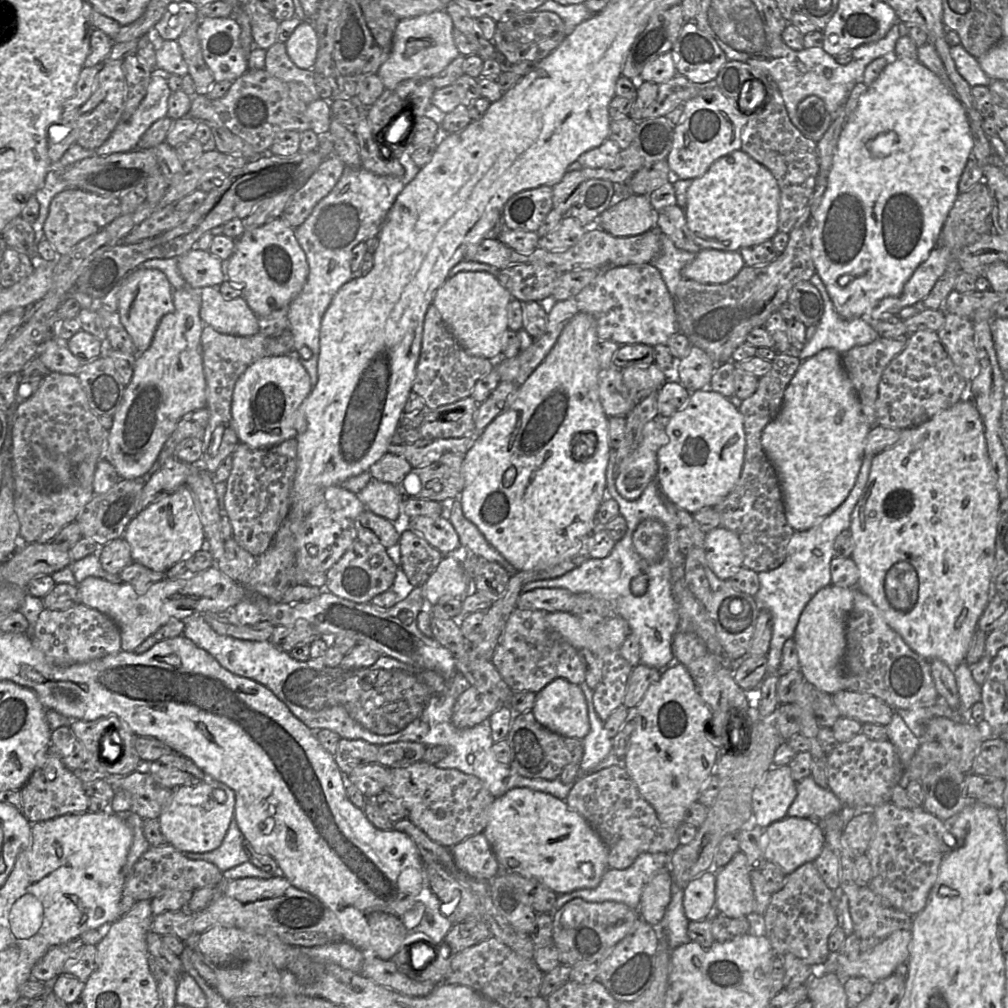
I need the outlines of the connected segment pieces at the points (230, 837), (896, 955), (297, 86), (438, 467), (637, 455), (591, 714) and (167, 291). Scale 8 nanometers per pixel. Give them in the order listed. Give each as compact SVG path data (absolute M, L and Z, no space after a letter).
M234 815L227 834L222 844L209 852L195 853L182 852L183 855L193 860L205 860L216 865L221 872L249 861L249 857L243 847L244 836L241 833Z
M898 930L869 952L861 953L854 961L842 966L837 963L837 953L829 953L824 964L811 966L815 977L834 973L842 984L851 977L864 977L877 983L893 975L898 965L907 963L910 954L910 930Z
M277 41L267 50L264 69L286 82L307 105L320 98L314 70L299 68L289 57L286 43Z
M446 454L438 461L428 466L412 468L412 470L399 482L396 487L404 498L421 498L442 503L448 498L456 498L464 487L462 474L463 454Z
M658 414L643 430L638 448L620 464L615 478L619 494L629 500L638 499L651 481L657 480L658 451L669 441L666 426L669 417Z
M583 682L579 685L585 695L588 706L588 717L590 722L590 731L582 739L584 748L583 757L579 764L581 775L594 773L614 765L623 764L613 752L612 739L609 738L604 723L597 715L594 704L594 691Z
M137 268L123 281L118 293L117 311L138 354L149 348L160 319L174 311L173 290L165 274L157 269Z

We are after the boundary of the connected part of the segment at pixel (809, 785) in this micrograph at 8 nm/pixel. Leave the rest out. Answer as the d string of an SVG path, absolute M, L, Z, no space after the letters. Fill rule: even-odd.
M812 775L797 782L796 790L797 795L788 809L787 817L818 822L830 814L838 813L844 807L829 788L816 784Z

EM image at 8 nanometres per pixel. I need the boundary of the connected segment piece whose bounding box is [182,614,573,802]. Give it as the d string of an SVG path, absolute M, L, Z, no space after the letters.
M193 614L183 621L185 621L185 626L182 634L186 638L211 654L223 668L231 673L252 679L267 687L296 718L314 732L328 729L343 739L362 739L377 746L401 741L417 742L427 747L442 745L448 748L449 753L435 766L440 769L457 769L479 778L495 798L503 796L513 788L526 787L551 794L566 802L573 784L564 784L559 778L554 780L526 778L512 770L509 765L498 762L493 751L494 741L491 737L488 719L470 728L460 729L453 725L451 717L455 702L470 686L466 678L459 672L456 672L451 678L445 679L432 670L416 668L390 656L380 656L368 668L344 670L339 666L326 666L322 658L298 661L292 658L288 652L276 648L269 640L249 641L220 635L209 626L202 614Z

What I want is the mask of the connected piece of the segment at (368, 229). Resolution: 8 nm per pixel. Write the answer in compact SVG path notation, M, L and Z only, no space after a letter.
M345 167L344 172L339 179L338 183L335 185L333 190L322 200L318 202L318 204L314 207L312 213L310 216L304 221L302 225L297 227L295 229L295 236L296 239L303 249L303 251L306 254L308 265L309 265L309 274L306 280L305 285L303 286L301 292L291 301L288 307L288 319L289 319L289 327L288 329L291 330L293 336L294 336L294 349L298 352L298 360L302 364L302 366L306 369L306 371L309 374L310 381L312 388L317 383L317 365L318 365L318 359L319 359L319 342L320 342L320 327L321 327L321 321L322 317L329 307L333 297L335 296L336 292L340 289L341 286L343 286L345 283L349 282L353 277L355 277L355 274L351 270L350 266L350 259L351 259L351 253L353 248L358 245L361 242L366 242L369 238L372 238L374 236L378 236L379 231L383 225L383 223L386 220L387 214L389 213L390 209L394 205L398 195L403 191L407 184L405 176L402 178L395 177L395 176L381 176L376 175L370 171L367 171L363 167L358 168L352 168L352 167Z

